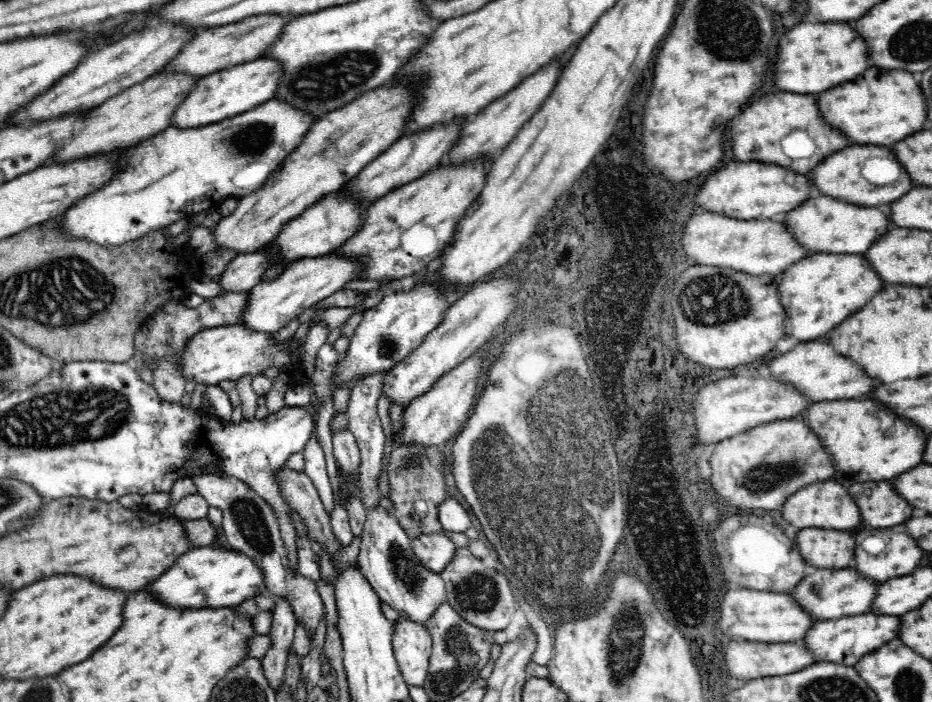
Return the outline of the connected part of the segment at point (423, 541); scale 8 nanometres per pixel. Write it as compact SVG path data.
M432 533L411 539L414 558L420 560L426 569L440 574L452 561L457 546L444 535Z

